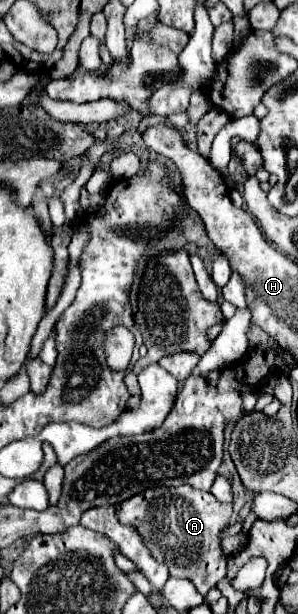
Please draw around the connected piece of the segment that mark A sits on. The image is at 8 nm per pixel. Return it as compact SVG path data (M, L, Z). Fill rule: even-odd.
M151 487L115 507L117 519L141 535L155 561L167 563L169 575L189 579L201 595L207 595L227 575L227 557L221 551L219 533L229 525L231 505L219 503L211 493L181 487Z

